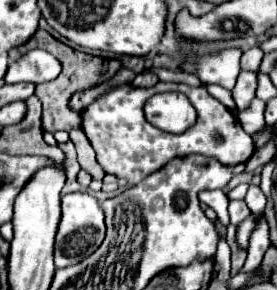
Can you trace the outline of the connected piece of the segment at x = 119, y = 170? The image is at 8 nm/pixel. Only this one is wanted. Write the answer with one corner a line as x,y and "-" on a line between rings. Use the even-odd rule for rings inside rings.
158,82
152,88
118,86
114,92
116,94
112,94
112,90
102,94
88,108
82,110
81,128
96,151
97,161
104,172
114,174
116,178
126,178
130,186
138,184
142,178
156,172
166,162
178,156
188,156
188,154
216,156
222,164
236,166
250,160
250,156
254,154
254,142
244,132
238,118
224,104
212,98
206,88
190,88
182,84
-
160,92
182,92
188,96
192,106
198,106
198,120
184,134
162,132
160,128
152,126
146,120
144,104
148,98

